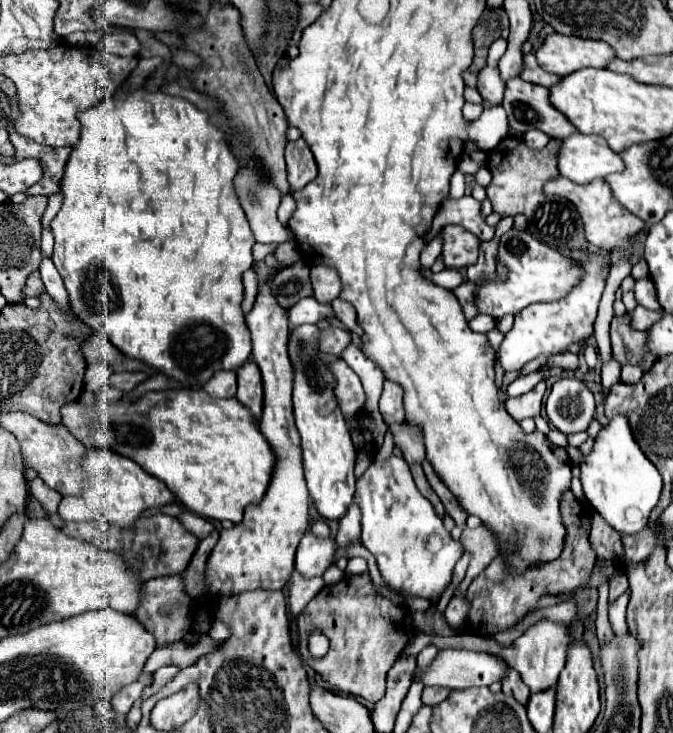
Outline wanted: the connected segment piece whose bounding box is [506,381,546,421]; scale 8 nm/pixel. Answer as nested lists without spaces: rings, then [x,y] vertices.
[[[538,383],[532,391],[520,395],[520,397],[510,397],[506,401],[506,411],[516,419],[522,421],[526,417],[536,417],[540,415],[540,405],[542,405],[542,397],[546,391],[546,383]]]

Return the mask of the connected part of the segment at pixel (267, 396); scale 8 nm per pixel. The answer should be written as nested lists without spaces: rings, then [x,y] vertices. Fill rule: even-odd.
[[[268,283],[262,285],[254,309],[246,317],[246,325],[252,335],[252,355],[264,379],[264,411],[260,419],[260,431],[276,455],[276,467],[264,501],[258,505],[248,505],[244,509],[244,519],[238,525],[220,531],[220,541],[214,547],[206,567],[206,583],[210,585],[208,591],[214,597],[238,595],[242,591],[252,591],[258,587],[282,589],[294,571],[296,547],[310,525],[310,495],[302,469],[300,437],[292,415],[294,371],[288,359],[290,329],[286,321],[286,309],[276,303],[268,289]]]

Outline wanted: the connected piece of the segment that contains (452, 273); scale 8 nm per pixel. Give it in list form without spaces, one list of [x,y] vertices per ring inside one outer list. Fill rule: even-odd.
[[[444,269],[442,273],[436,273],[432,275],[432,281],[440,287],[446,287],[446,289],[456,289],[458,285],[464,283],[464,275],[456,269]]]

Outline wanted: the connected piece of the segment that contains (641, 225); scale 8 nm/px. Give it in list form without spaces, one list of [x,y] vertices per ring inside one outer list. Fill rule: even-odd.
[[[558,177],[554,181],[548,181],[544,185],[544,191],[566,197],[568,201],[572,201],[576,205],[576,209],[578,209],[578,213],[584,221],[586,239],[596,247],[610,249],[610,251],[626,251],[628,247],[632,247],[632,243],[634,243],[632,239],[646,229],[646,223],[642,219],[634,217],[634,213],[630,213],[624,205],[620,205],[616,201],[616,197],[612,195],[610,185],[602,179],[592,181],[588,185],[578,185],[578,183],[572,183],[570,179],[566,179],[566,177]]]

